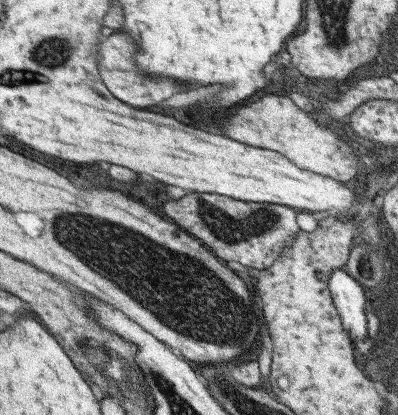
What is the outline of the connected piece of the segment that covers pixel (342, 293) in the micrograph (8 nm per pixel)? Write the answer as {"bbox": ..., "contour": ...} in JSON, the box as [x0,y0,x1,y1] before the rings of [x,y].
{"bbox":[329,269,367,342],"contour":[[[336,269],[329,276],[329,292],[338,314],[342,314],[342,326],[350,330],[350,338],[354,338],[354,342],[360,342],[367,336],[364,288],[352,276]]]}

